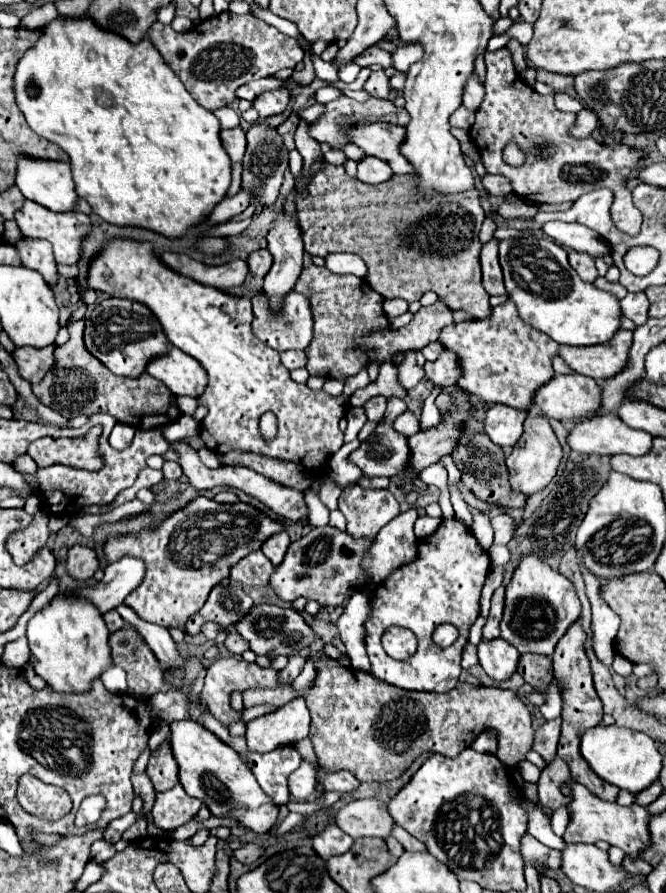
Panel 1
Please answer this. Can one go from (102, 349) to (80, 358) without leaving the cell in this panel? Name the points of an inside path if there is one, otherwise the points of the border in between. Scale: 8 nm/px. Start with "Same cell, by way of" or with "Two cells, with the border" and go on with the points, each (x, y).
Two cells, with the border (85, 319), (85, 345), (91, 352), (91, 355), (97, 357), (111, 373), (123, 377), (138, 377), (141, 373), (146, 372)

